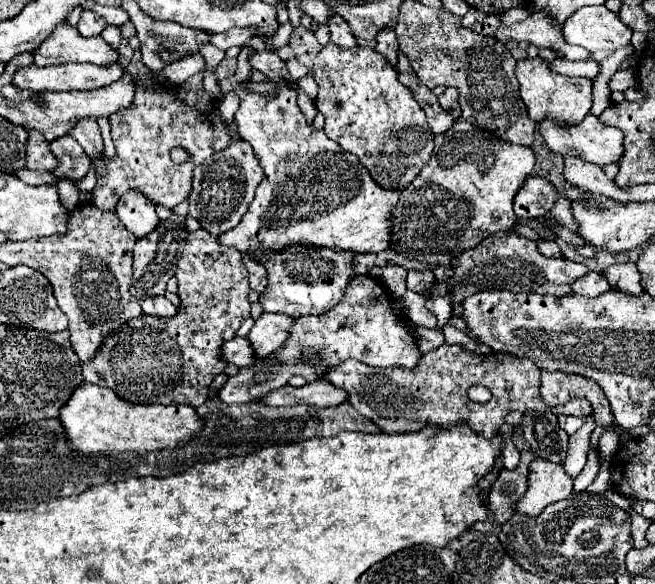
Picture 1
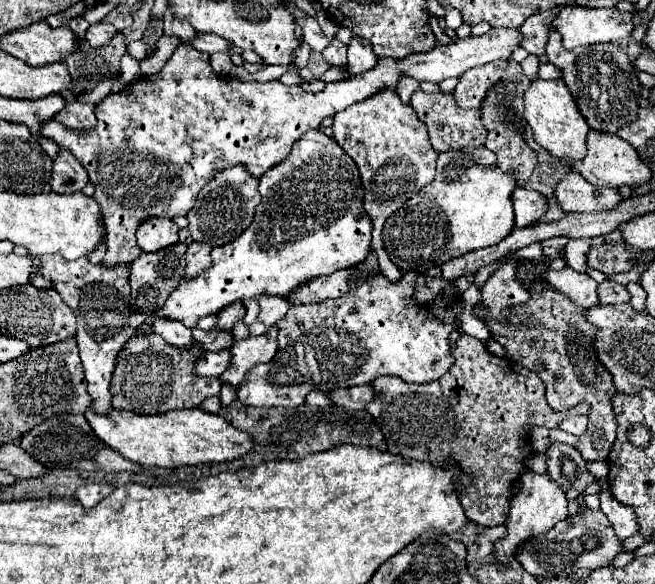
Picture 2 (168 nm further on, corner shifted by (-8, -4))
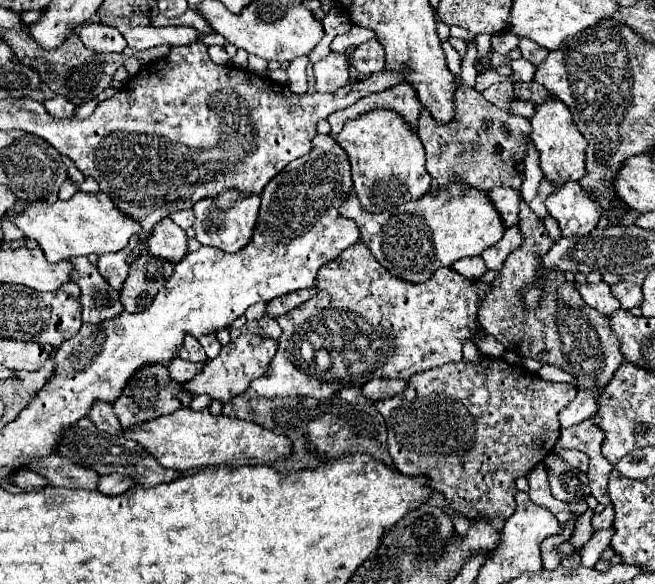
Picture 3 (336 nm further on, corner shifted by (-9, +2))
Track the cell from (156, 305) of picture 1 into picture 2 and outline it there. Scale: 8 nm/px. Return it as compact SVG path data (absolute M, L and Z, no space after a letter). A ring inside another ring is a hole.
M156 320L154 332L160 334L174 348L190 350L194 346L192 332L188 328L184 328L184 324L180 324L176 320Z

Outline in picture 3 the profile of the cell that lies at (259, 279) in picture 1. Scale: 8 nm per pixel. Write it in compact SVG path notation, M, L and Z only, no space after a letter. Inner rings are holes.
M263 316L263 318L259 318L259 334L261 334L261 336L269 336L269 338L273 338L273 340L279 340L281 328L279 328L279 324L277 324L275 318Z

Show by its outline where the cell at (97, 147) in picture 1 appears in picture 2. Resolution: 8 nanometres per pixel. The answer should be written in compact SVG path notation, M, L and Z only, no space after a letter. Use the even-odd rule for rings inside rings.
M70 102L66 104L56 116L54 120L58 120L60 124L64 124L66 128L72 130L90 130L96 126L96 116L94 116L94 106L90 104L82 104L82 102Z

